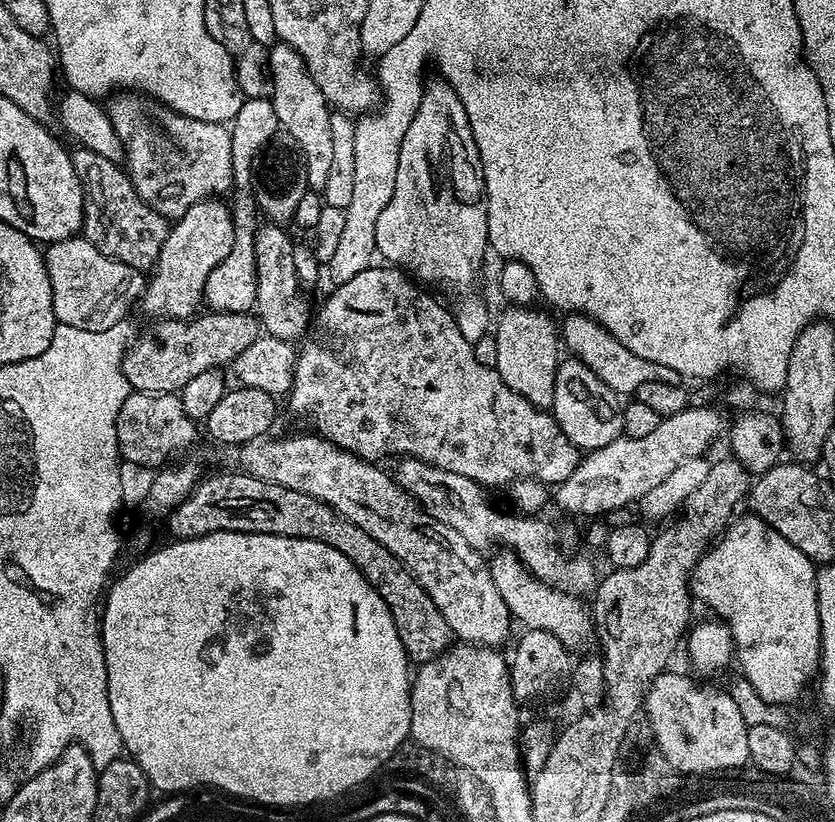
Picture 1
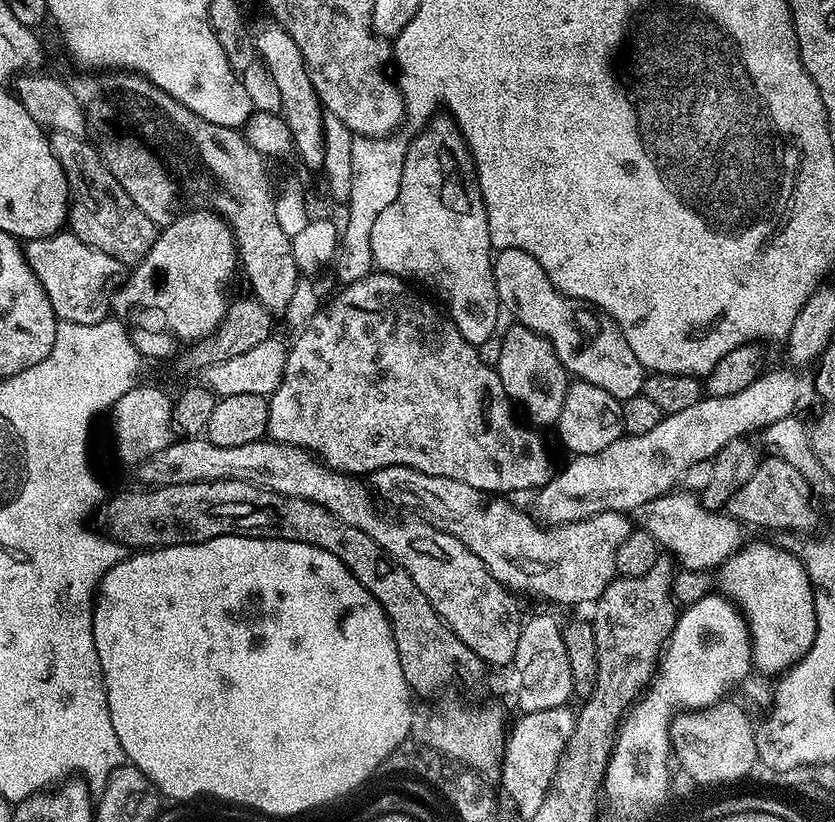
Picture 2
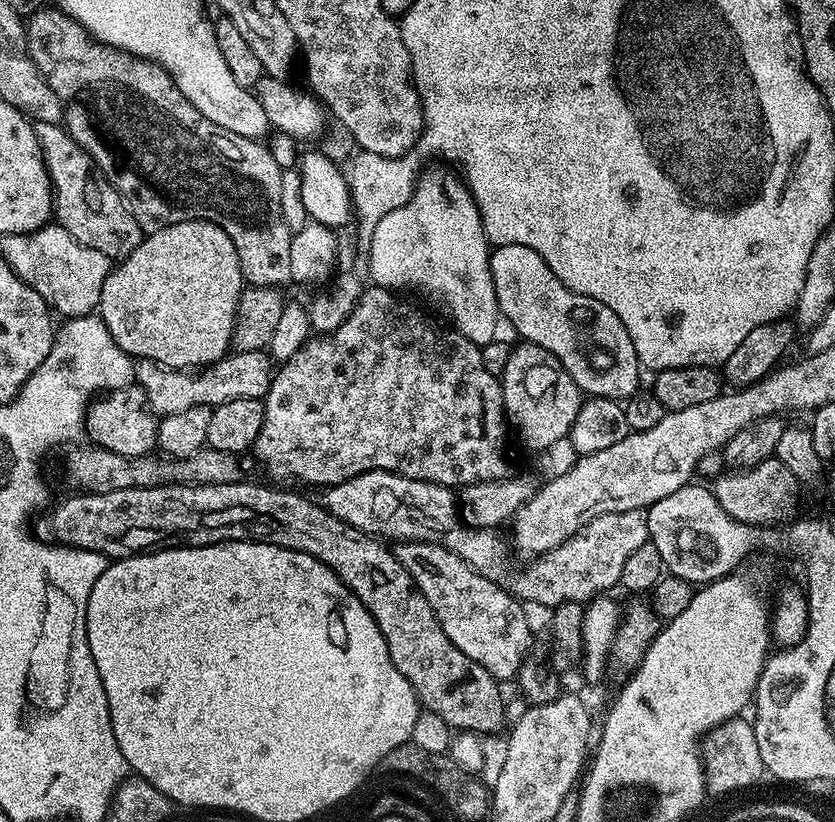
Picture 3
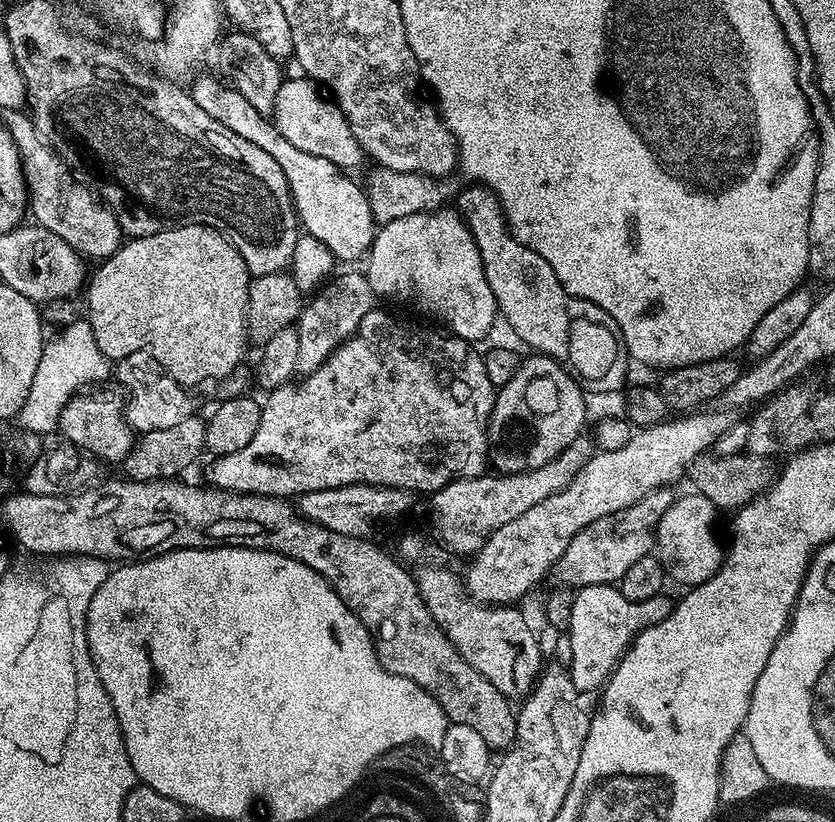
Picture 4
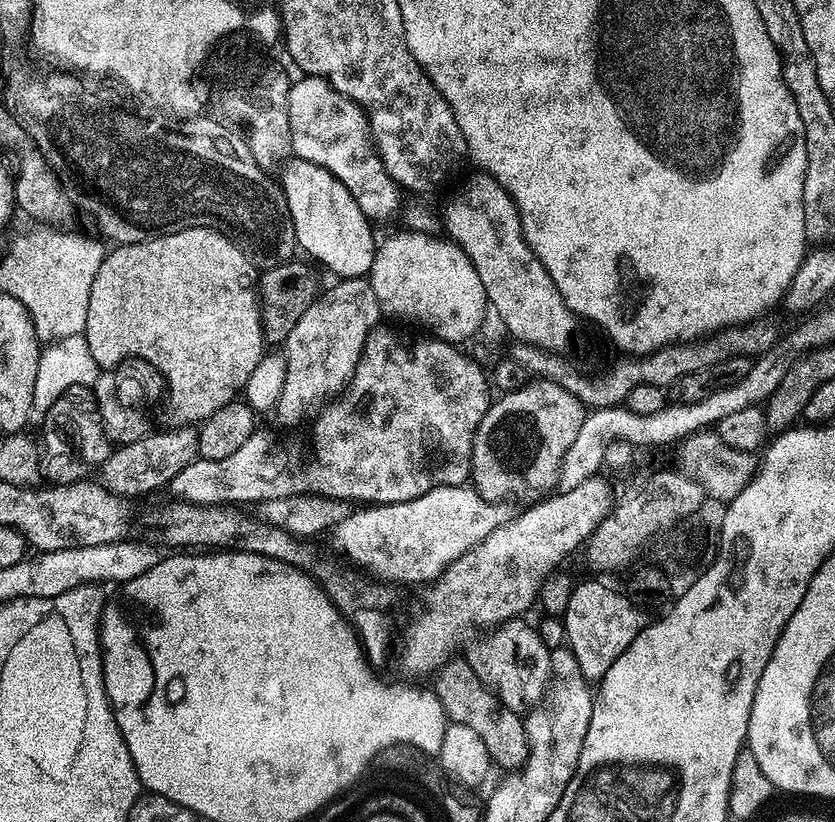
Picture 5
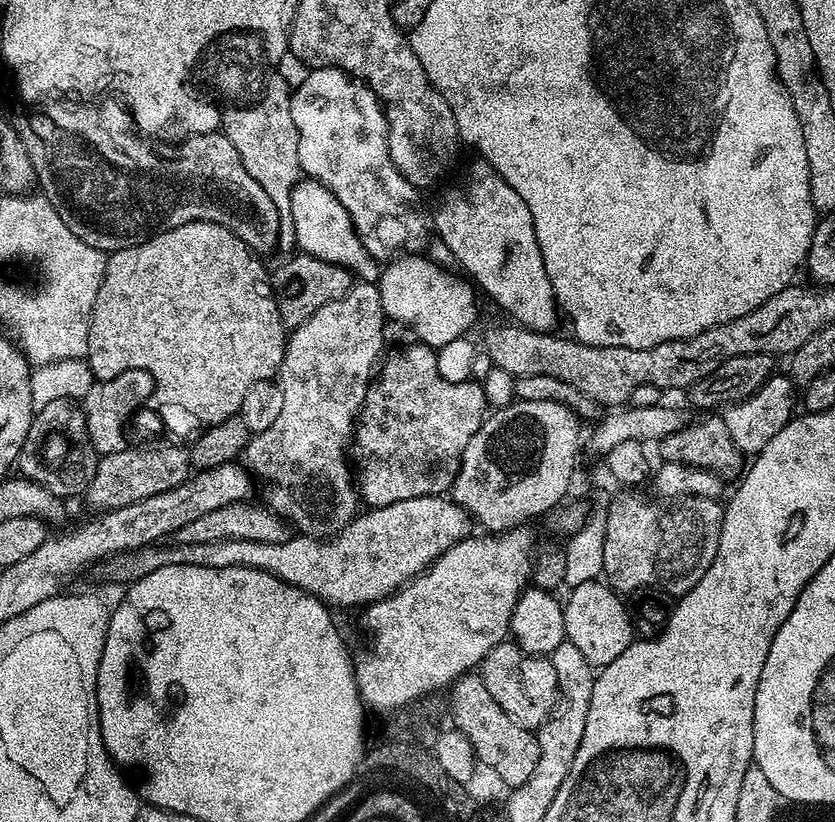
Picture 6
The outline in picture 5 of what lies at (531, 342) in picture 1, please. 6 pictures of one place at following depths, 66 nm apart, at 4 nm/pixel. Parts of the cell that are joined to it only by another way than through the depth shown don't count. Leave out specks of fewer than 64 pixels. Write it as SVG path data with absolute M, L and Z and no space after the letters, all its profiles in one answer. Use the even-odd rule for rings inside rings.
M545 378L529 379L527 383L521 385L516 391L497 395L492 403L488 405L486 414L476 431L476 437L472 440L472 475L470 480L476 491L480 493L482 498L499 501L501 498L508 498L504 496L520 496L523 492L536 492L539 488L549 487L548 489L551 489L555 485L556 476L560 472L562 458L570 450L570 446L574 446L574 438L578 435L578 429L582 426L585 415L586 409L584 405L581 404L578 398L574 398L574 394L567 392L562 385L556 384L555 381Z

